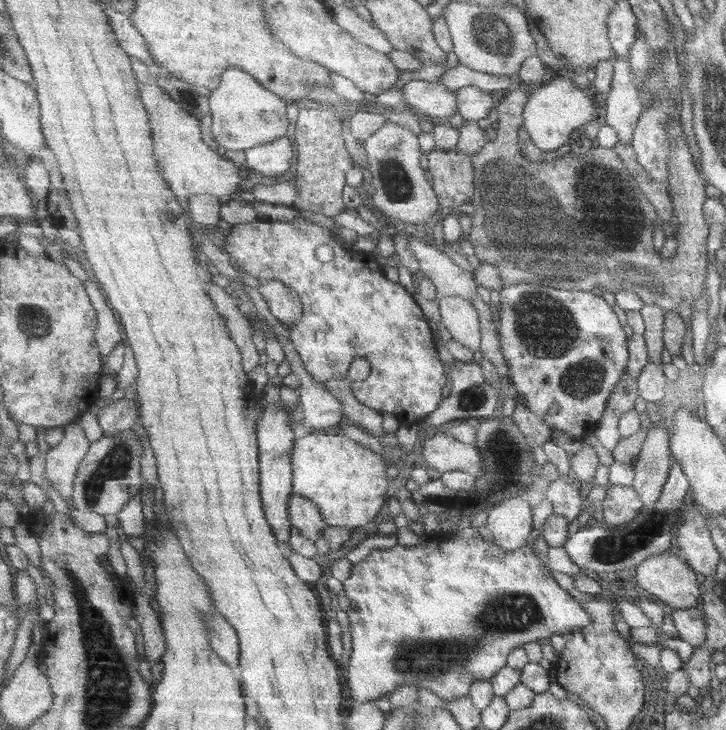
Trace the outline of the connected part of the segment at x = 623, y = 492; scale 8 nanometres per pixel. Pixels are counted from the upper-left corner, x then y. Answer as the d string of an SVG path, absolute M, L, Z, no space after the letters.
M609 485L605 499L600 504L599 519L610 528L623 526L635 520L644 505L635 488Z

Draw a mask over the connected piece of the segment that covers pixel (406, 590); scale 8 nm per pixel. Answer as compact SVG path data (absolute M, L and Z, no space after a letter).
M473 526L455 531L453 538L442 542L428 539L420 545L396 544L375 549L352 567L351 578L344 582L344 594L350 601L347 615L352 636L347 683L355 703L374 703L383 696L389 697L402 684L429 690L444 703L454 701L469 695L475 681L490 681L508 665L512 650L595 622L589 610L557 584L545 557L535 553L530 544L508 551L485 539Z

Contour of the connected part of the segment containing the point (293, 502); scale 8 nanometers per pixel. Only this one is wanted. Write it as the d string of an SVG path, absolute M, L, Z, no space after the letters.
M292 494L289 501L290 519L294 526L311 540L317 540L324 536L324 530L329 525L323 518L319 507L308 498L301 494Z

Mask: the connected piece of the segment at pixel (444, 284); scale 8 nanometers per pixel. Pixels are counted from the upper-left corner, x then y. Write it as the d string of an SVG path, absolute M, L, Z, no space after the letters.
M410 235L410 249L418 256L423 276L429 277L437 287L437 300L445 296L462 296L473 302L477 282L473 273L455 264L444 251L437 250L425 239Z

